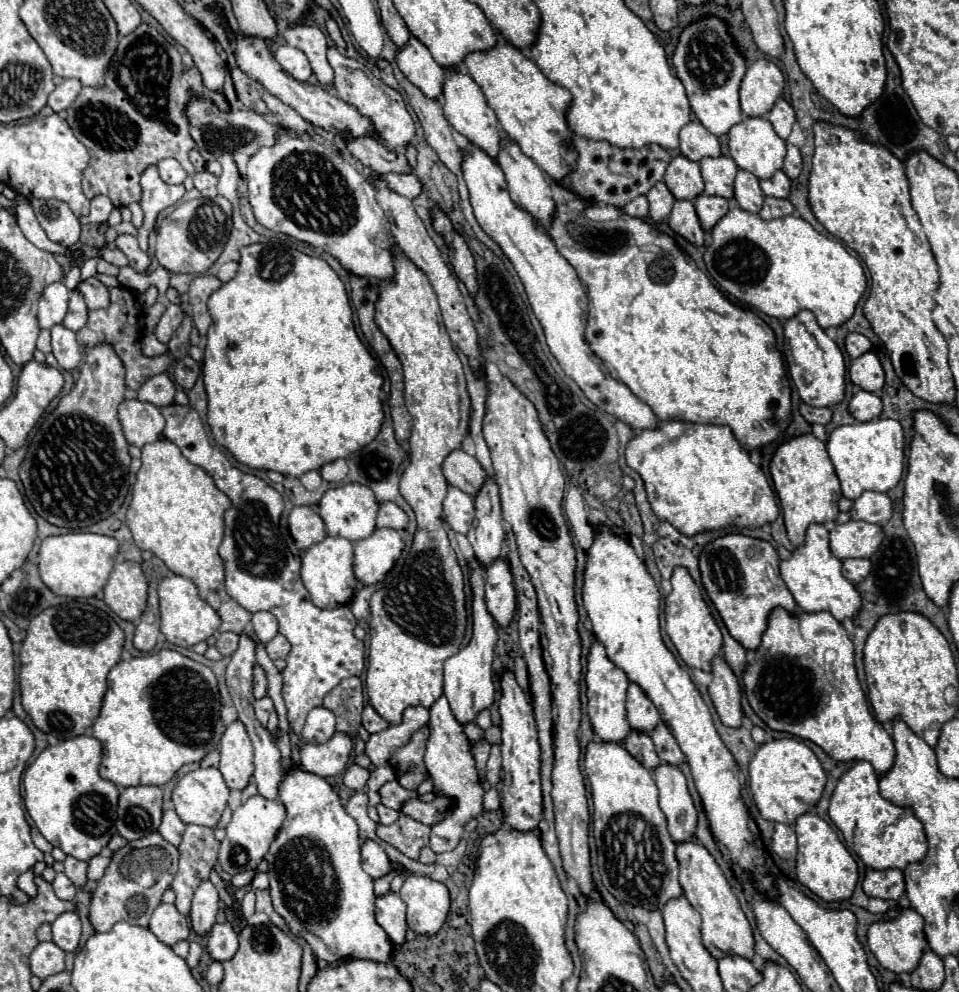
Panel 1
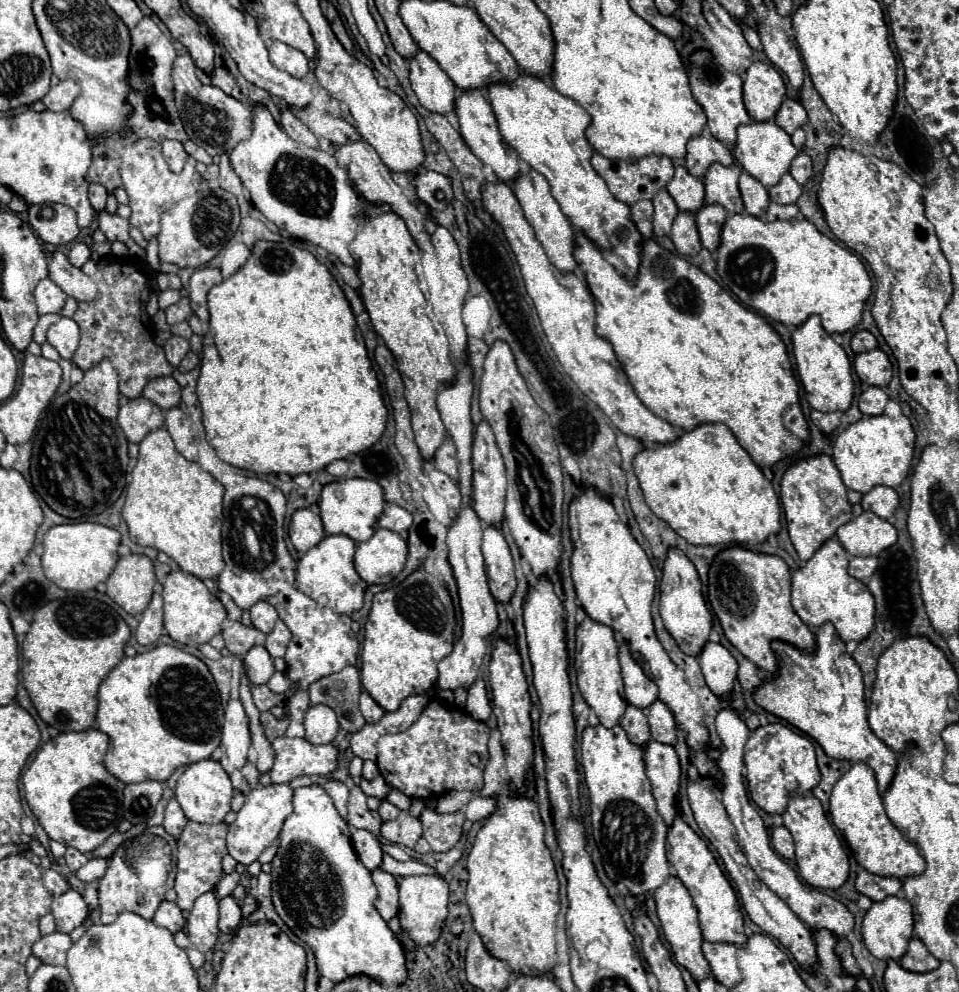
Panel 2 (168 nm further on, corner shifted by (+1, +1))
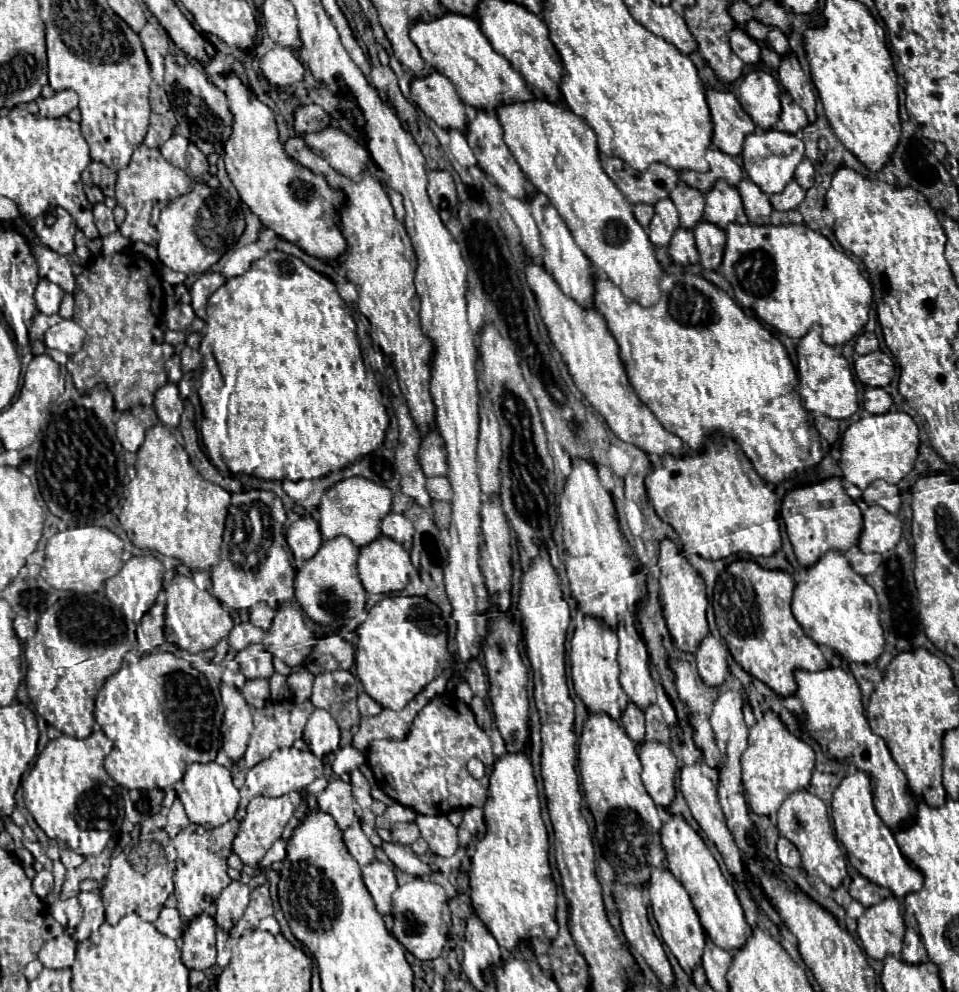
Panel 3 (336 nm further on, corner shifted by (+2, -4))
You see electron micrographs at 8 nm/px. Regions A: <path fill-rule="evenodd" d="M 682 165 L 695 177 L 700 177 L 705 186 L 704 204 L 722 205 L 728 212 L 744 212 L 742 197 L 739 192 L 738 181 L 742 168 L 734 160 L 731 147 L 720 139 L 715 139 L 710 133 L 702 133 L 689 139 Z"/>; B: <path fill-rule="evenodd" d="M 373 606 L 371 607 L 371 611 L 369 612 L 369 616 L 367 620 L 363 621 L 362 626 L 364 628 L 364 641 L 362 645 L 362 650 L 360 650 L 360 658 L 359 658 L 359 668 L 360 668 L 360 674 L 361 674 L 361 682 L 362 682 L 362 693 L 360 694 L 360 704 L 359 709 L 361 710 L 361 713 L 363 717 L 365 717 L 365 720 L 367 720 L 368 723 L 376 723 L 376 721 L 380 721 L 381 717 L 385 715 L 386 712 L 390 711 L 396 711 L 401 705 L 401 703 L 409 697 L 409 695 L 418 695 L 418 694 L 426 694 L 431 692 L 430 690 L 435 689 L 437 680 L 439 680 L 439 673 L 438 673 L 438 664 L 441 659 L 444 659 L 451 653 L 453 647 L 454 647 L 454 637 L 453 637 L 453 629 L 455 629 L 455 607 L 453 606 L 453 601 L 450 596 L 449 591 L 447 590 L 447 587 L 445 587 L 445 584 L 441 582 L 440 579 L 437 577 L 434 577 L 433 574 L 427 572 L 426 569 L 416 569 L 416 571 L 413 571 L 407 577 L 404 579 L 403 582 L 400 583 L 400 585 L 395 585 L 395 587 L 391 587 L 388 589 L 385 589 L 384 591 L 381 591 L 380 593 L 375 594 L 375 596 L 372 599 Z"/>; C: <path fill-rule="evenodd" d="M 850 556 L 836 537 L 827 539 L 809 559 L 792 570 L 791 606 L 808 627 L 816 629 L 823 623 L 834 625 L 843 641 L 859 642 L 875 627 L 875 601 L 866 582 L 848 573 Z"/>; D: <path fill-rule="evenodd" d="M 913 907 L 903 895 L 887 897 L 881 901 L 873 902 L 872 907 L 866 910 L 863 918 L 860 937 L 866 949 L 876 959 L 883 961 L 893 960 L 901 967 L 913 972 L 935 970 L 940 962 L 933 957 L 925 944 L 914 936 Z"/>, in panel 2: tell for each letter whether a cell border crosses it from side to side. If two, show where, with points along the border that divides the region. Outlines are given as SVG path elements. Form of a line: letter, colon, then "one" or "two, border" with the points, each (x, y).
A: two, border (735, 161), (732, 164), (723, 164), (715, 161), (704, 172), (702, 178)
B: two, border (363, 690), (375, 701), (385, 712)
C: one
D: two, border (913, 935), (907, 944), (906, 952), (898, 961)

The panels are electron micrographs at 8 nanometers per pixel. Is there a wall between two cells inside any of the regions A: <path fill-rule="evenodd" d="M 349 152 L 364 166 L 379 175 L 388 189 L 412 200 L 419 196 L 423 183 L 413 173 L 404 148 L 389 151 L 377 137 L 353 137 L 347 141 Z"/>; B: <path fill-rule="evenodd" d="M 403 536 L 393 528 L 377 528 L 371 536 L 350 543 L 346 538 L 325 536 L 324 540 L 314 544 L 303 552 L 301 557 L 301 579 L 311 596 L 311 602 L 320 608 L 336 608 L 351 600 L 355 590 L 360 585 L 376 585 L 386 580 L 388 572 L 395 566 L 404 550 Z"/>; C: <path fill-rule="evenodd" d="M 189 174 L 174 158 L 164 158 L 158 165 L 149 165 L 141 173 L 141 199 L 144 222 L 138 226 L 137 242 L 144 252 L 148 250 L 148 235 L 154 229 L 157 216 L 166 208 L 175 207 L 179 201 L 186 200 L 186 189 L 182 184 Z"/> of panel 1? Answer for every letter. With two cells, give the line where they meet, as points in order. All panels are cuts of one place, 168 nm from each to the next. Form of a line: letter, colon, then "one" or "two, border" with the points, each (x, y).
A: two, border (412, 173), (385, 172), (379, 175)
B: two, border (353, 543), (352, 570), (360, 584)
C: two, border (157, 165), (157, 172), (164, 181), (170, 184), (181, 184)

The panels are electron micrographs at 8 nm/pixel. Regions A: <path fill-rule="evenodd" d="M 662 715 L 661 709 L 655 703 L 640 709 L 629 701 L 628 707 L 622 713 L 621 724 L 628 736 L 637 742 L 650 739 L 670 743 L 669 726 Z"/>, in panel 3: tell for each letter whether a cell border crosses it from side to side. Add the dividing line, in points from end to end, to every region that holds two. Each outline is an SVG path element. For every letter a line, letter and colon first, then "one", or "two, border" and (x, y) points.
A: two, border (643, 709), (644, 724), (645, 738)

